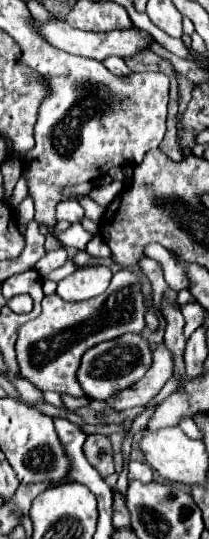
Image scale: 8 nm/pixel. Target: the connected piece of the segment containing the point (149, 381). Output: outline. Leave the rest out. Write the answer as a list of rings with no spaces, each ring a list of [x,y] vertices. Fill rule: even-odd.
[[[161,344],[153,352],[153,364],[147,370],[147,374],[139,382],[135,382],[131,388],[121,390],[121,392],[113,394],[111,398],[107,398],[105,404],[107,404],[107,408],[117,410],[117,412],[137,408],[137,406],[147,406],[159,394],[159,390],[165,386],[165,382],[171,378],[171,374],[173,374],[171,354],[169,354],[169,350],[165,350],[165,344]]]

